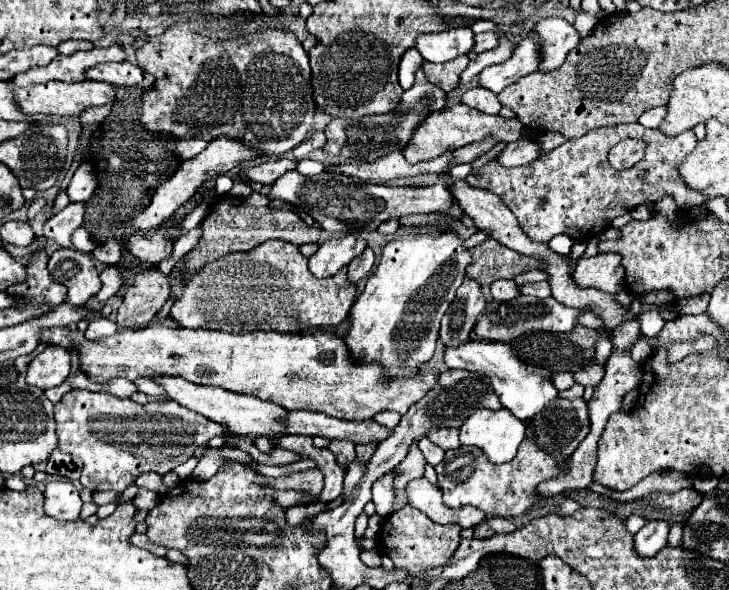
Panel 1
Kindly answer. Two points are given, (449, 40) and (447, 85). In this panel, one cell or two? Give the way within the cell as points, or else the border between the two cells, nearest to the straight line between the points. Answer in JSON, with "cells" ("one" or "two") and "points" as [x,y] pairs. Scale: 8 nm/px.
{"cells":"two","points":[[425,62],[437,64],[447,63],[453,61],[454,59],[457,59],[458,57],[460,57],[460,55],[467,55]]}

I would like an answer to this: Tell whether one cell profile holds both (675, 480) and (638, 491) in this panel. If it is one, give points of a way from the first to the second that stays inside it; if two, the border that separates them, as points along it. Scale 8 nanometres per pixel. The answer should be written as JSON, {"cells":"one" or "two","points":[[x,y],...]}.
{"cells":"one","points":[[656,485]]}

